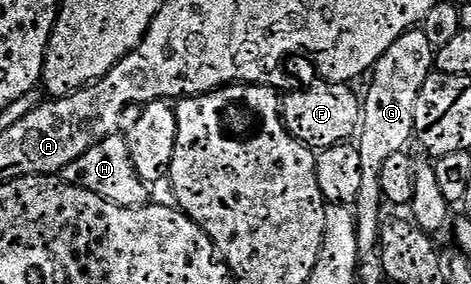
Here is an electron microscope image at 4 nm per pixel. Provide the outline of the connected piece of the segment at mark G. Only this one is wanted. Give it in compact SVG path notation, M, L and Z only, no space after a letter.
M413 30L410 32L403 32L399 38L394 42L394 46L390 46L390 50L386 50L386 54L382 54L382 58L376 63L375 68L372 69L370 73L370 79L372 79L372 85L368 88L368 93L363 93L362 96L362 127L358 133L358 147L360 153L362 154L362 190L358 190L358 198L356 199L354 205L354 211L356 214L356 233L358 234L358 246L360 247L361 257L368 258L368 255L375 253L377 251L380 242L380 230L382 227L382 219L380 220L380 204L385 203L384 195L380 189L380 175L382 174L382 166L386 166L386 161L390 159L394 154L405 151L409 146L408 143L413 143L414 133L416 130L416 107L418 106L418 98L420 97L420 91L422 86L426 86L429 76L432 75L434 71L434 65L436 63L436 52L433 46L427 38L423 30Z

